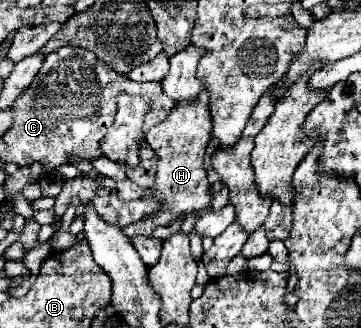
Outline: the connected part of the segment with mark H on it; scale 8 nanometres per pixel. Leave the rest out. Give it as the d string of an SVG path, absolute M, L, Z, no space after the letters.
M207 90L199 94L199 100L183 100L183 104L177 104L173 112L167 116L167 120L153 126L145 140L153 152L159 156L159 168L157 168L157 192L151 196L161 202L161 210L155 216L143 218L137 224L125 226L123 234L127 238L133 236L151 236L157 226L167 226L169 222L183 218L187 214L203 214L209 212L209 204L213 200L211 182L207 180L205 172L205 150L211 140L211 112L207 108Z

